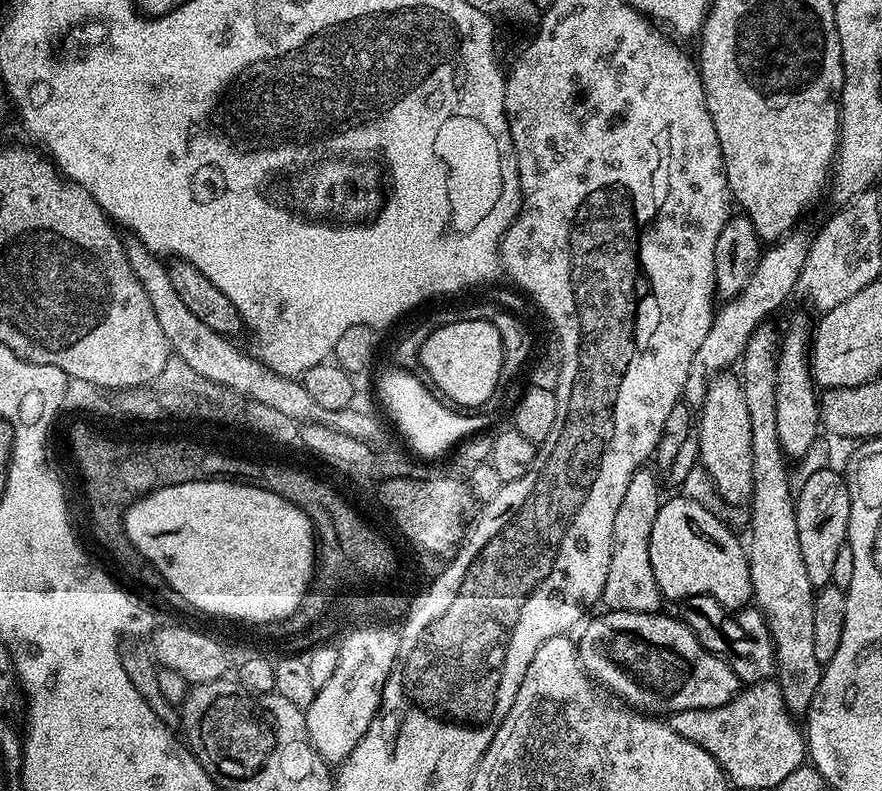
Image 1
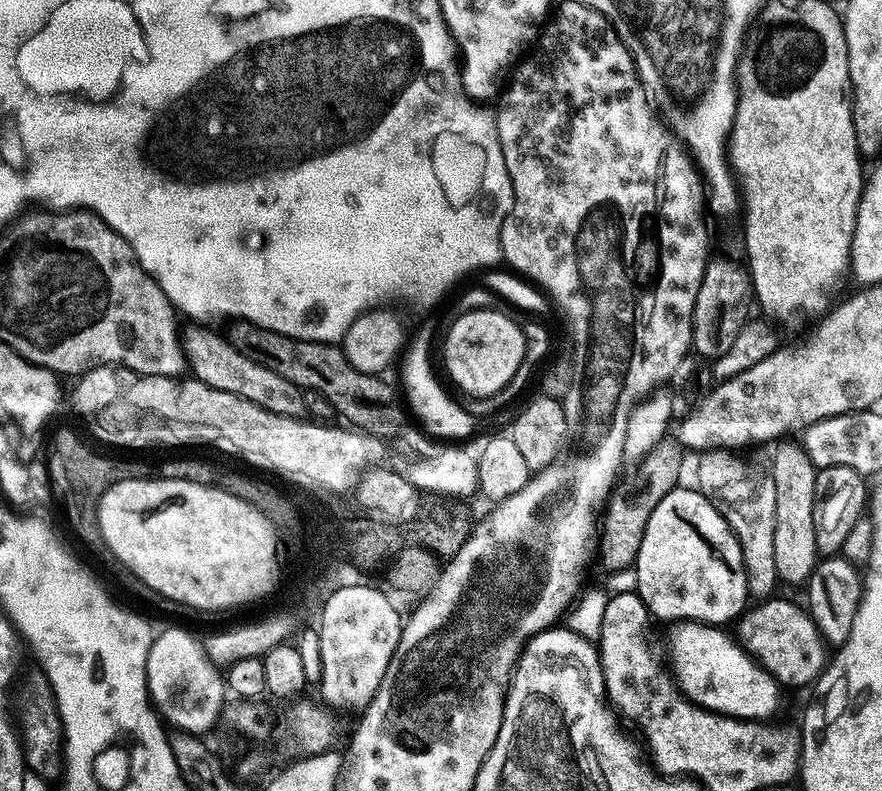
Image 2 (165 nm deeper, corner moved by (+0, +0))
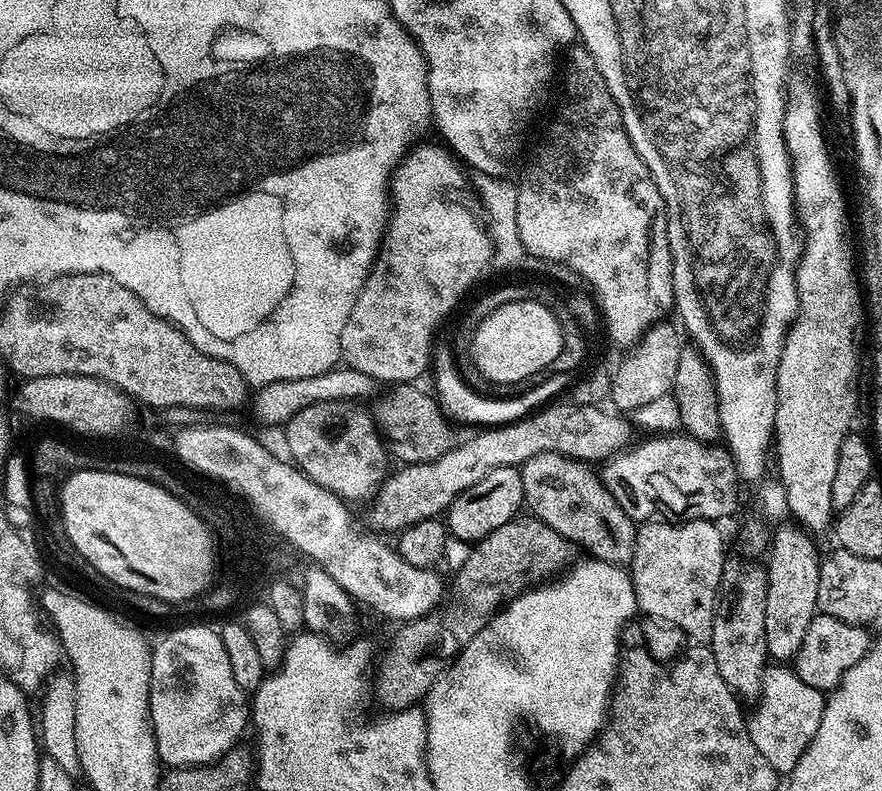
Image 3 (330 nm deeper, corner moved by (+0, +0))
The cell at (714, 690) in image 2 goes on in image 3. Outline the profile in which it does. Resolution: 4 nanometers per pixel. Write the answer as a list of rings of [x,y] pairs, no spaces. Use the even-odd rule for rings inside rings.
[[[791,667],[765,668],[761,690],[755,701],[756,709],[750,712],[748,730],[754,746],[758,746],[762,758],[774,766],[776,773],[791,774],[794,766],[798,766],[818,730],[818,722],[822,722],[825,699],[825,693],[814,686],[806,686],[806,682],[802,682],[802,678],[798,678]]]

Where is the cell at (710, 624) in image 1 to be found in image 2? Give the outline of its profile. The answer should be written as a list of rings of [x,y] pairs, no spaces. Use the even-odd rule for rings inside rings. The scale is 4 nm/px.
[[[769,598],[759,603],[752,613],[749,611],[739,621],[739,643],[744,651],[785,689],[815,685],[830,659],[826,641],[801,605],[799,608],[788,600],[776,599]]]

